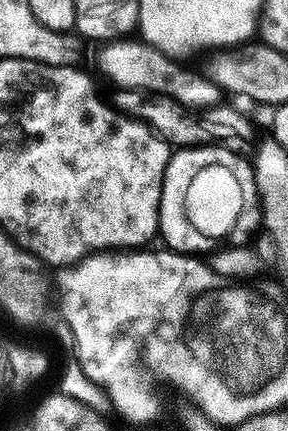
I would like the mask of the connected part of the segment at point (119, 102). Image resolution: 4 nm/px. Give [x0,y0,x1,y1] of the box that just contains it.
[111,88,254,154]

